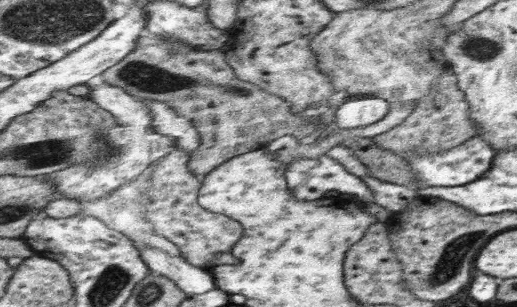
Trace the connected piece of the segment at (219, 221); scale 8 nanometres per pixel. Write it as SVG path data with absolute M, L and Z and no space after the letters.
M173 149L159 161L151 172L149 180L152 190L145 199L147 208L146 220L153 224L155 234L167 238L181 251L191 265L211 269L216 255L229 253L240 241L242 235L241 225L225 215L205 210L198 202L202 178L195 177L189 169L190 154L181 149Z

